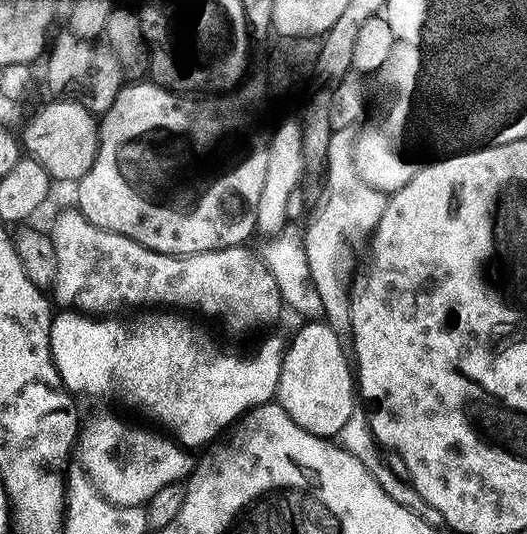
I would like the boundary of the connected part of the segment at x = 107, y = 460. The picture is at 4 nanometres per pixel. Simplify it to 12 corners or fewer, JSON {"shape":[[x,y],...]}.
{"shape":[[97,415],[81,465],[108,503],[141,507],[193,474],[176,439]]}

